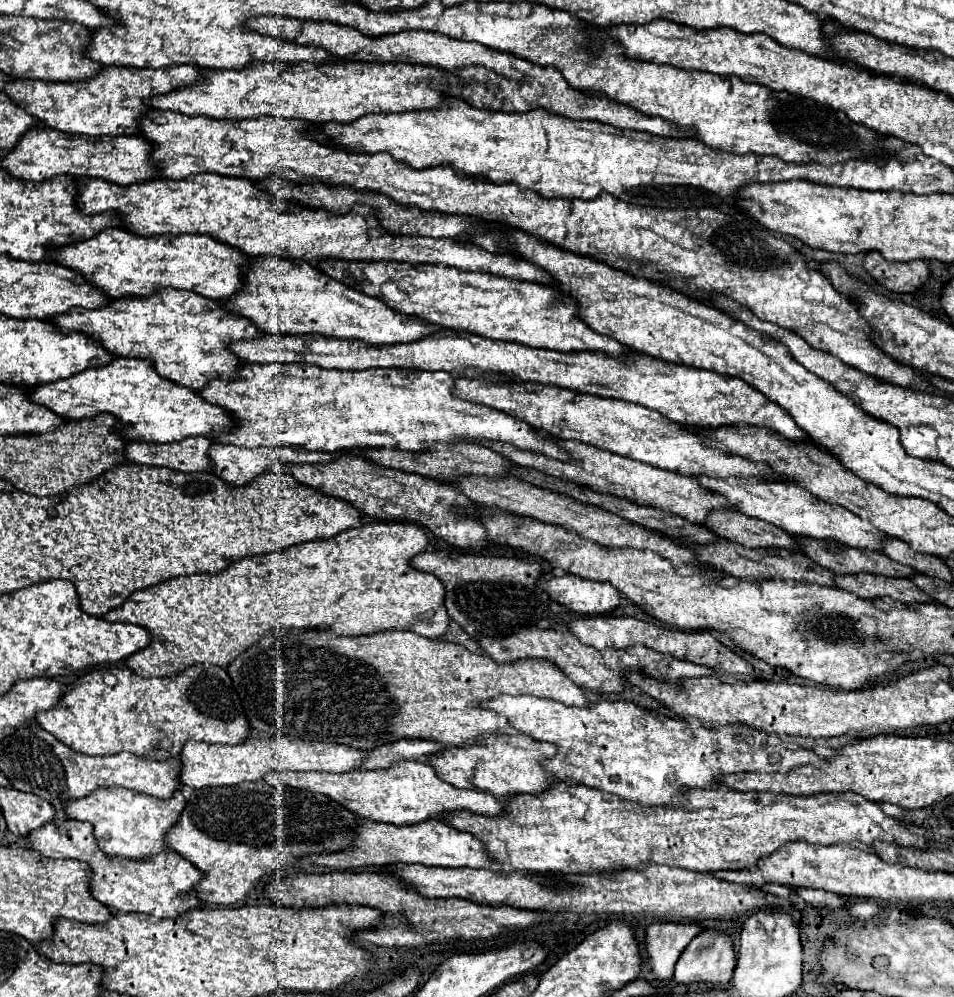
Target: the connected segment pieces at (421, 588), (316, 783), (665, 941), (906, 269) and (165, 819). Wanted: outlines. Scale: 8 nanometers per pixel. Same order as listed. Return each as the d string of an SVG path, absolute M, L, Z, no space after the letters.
M371 521L361 527L347 529L331 539L307 541L279 553L239 559L215 575L183 575L151 585L143 591L135 591L117 609L107 611L103 619L133 623L149 631L151 643L125 659L125 665L137 677L167 677L197 663L225 667L235 655L239 655L239 651L245 651L251 643L255 643L255 639L273 633L277 627L331 629L337 635L351 637L399 629L413 631L429 639L439 639L449 625L443 607L443 583L435 575L411 567L411 559L421 553L425 545L425 529L415 523Z
M399 761L393 767L375 769L375 771L359 769L359 771L339 774L315 771L273 771L265 775L265 781L269 785L275 785L275 779L281 779L285 785L295 787L295 789L307 789L311 793L321 793L363 819L387 821L393 825L415 825L415 823L427 821L429 817L441 817L443 813L449 813L455 809L469 809L473 813L487 815L487 817L503 813L501 801L497 801L495 797L483 791L457 789L441 781L433 773L433 767L421 761Z
M657 921L647 929L647 953L651 971L655 973L657 981L673 979L673 967L689 945L689 941L701 933L699 923L669 923Z
M877 251L867 253L865 271L891 293L913 293L929 277L925 261L887 261Z
M101 787L87 797L63 803L65 815L69 819L89 821L93 825L97 845L103 853L127 859L143 859L147 855L157 855L161 849L165 849L163 835L167 835L175 819L179 819L183 807L185 797L181 791L175 791L169 799L157 799L123 787Z

